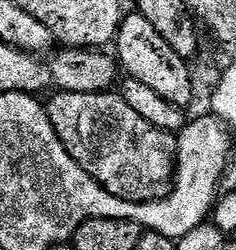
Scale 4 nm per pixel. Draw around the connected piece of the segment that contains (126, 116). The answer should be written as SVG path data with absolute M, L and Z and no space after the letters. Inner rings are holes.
M55 91L53 95L45 109L56 138L64 142L64 150L108 194L116 194L116 198L133 204L147 204L169 193L176 171L176 140L171 133L152 126L152 122L144 122L113 91Z

